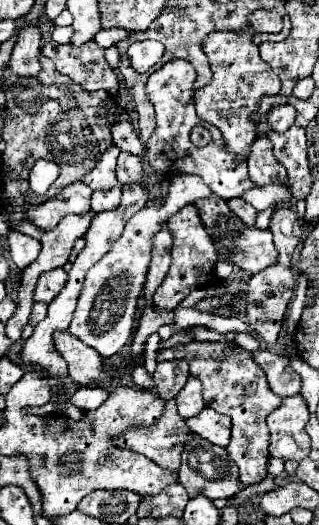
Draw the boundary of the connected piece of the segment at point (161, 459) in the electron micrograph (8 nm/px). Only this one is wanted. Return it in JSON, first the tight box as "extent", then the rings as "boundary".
{"extent":[115,399,191,471],"boundary":[[[171,399],[165,403],[163,415],[153,427],[133,427],[123,437],[115,439],[115,443],[119,447],[129,447],[137,453],[143,453],[159,467],[179,471],[181,451],[189,439],[189,433],[191,431],[177,413],[177,403]]]}

